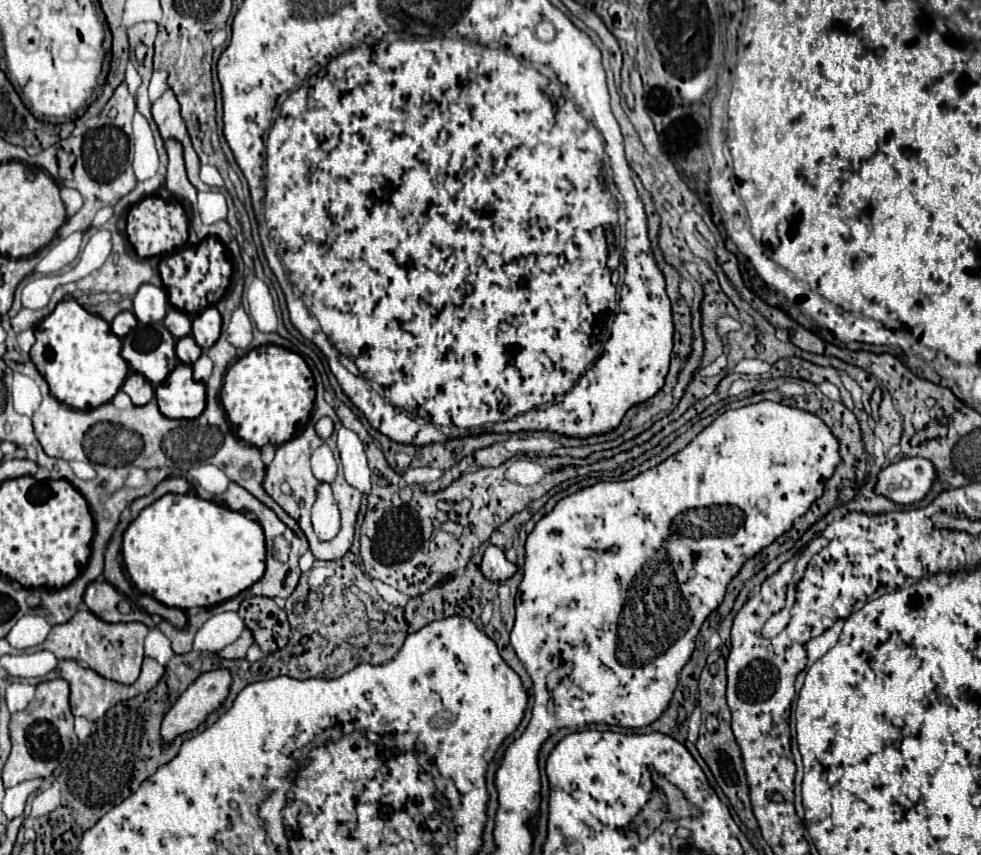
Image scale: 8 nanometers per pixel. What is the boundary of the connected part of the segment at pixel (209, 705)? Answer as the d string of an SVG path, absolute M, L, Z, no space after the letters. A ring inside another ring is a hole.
M217 668L211 672L203 672L183 694L181 698L173 704L173 708L165 714L163 724L161 724L161 736L165 742L171 742L177 734L195 730L199 724L205 722L205 718L215 712L227 698L229 694L229 686L231 686L231 672L227 668Z

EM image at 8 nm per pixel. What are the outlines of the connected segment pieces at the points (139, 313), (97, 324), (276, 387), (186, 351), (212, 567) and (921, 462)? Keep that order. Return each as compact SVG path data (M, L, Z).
M143 284L133 296L133 312L141 324L161 322L167 314L167 306L169 300L165 288L153 284Z
M75 298L61 300L57 308L35 326L31 360L47 380L53 398L79 410L111 402L121 390L121 382L129 376L129 364L121 358L121 338L111 332L109 322L83 308Z
M265 344L239 358L225 374L221 404L241 440L251 446L279 446L305 430L315 400L315 382L307 362L281 346Z
M185 336L177 342L177 358L183 362L183 364L195 364L197 358L201 356L201 348L197 346L197 342L193 342L193 338Z
M165 494L163 498L159 498L157 502L149 504L147 508L141 510L141 514L129 524L129 528L125 530L125 536L123 536L123 562L125 562L125 568L133 580L133 584L143 592L143 594L149 594L153 596L155 600L163 602L165 606L171 606L171 608L183 608L183 610L189 610L189 608L211 608L211 606L217 606L229 598L235 598L237 594L241 594L243 590L251 588L265 572L265 536L263 536L263 528L259 522L251 520L247 514L243 512L235 512L235 510L229 510L227 506L223 504L217 504L217 502L209 502L209 500L203 500L199 498L197 494Z
M903 458L879 474L875 492L897 504L921 502L937 480L937 468L925 458Z

